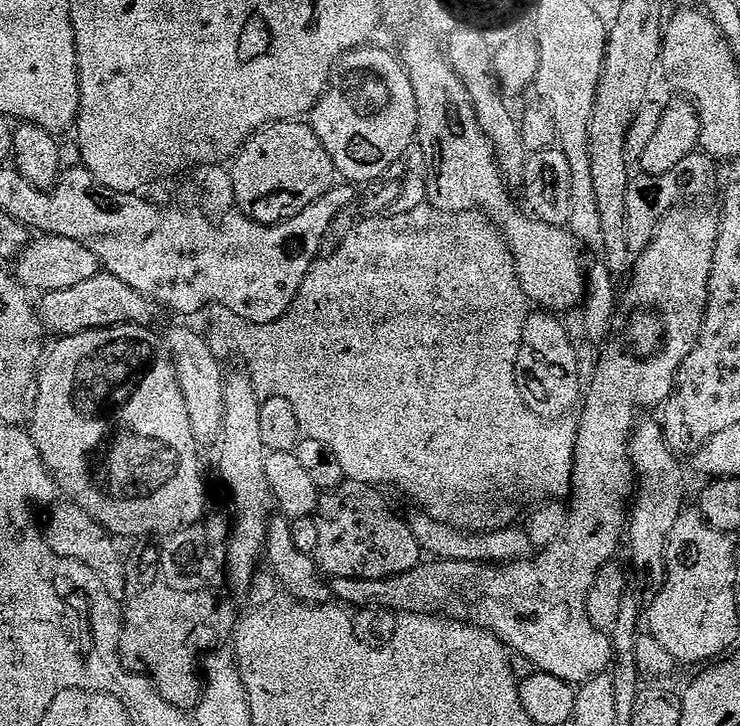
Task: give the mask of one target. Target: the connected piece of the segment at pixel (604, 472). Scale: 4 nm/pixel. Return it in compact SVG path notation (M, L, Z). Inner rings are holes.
M684 206L664 219L648 249L635 257L627 281L628 293L622 296L624 325L620 324L618 328L620 348L614 349L612 356L606 357L597 366L592 389L589 392L587 389L583 401L584 414L578 418L576 466L572 475L568 530L560 539L537 551L531 558L514 560L511 564L471 564L433 559L431 562L421 562L414 570L388 576L384 580L337 576L330 584L331 595L335 599L337 596L341 605L352 610L365 608L390 610L410 616L442 616L445 620L461 620L463 624L471 624L474 628L484 628L487 632L493 632L500 643L515 655L530 658L537 672L562 678L562 682L573 686L605 675L614 664L612 637L590 622L586 614L586 594L590 594L590 586L594 586L598 570L613 563L615 556L612 555L619 550L620 544L622 548L626 525L630 520L630 501L637 483L628 444L644 414L640 412L647 408L659 409L667 404L678 383L682 362L686 362L700 337L704 311L708 309L708 290L712 286L712 267L719 237L720 220L717 213L715 216L707 212L704 206Z

